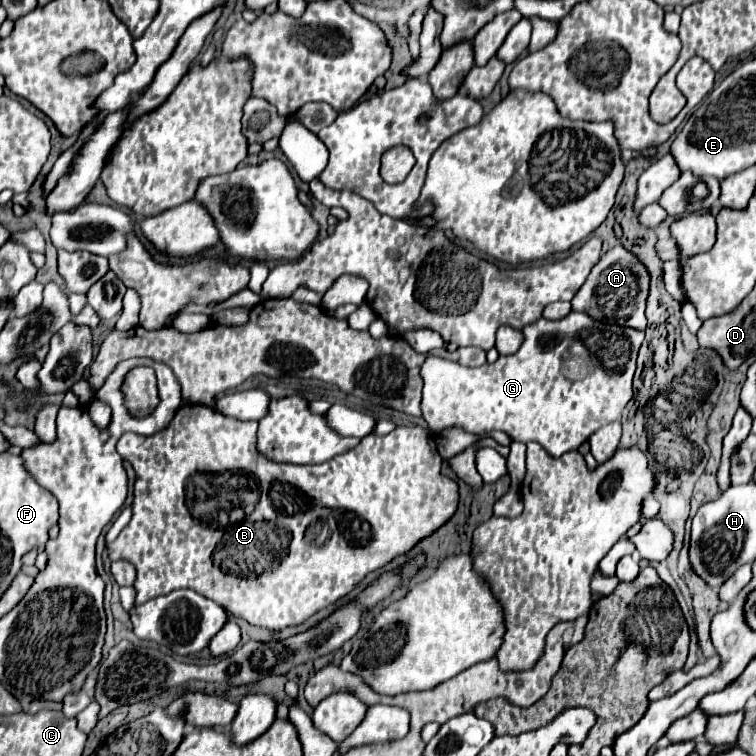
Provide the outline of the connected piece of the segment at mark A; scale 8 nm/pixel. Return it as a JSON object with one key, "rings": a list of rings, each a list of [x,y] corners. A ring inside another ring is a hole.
{"rings":[[[623,246],[609,248],[599,262],[593,266],[587,282],[579,288],[575,298],[571,300],[573,310],[589,314],[593,320],[619,324],[635,330],[645,330],[645,302],[649,296],[649,270],[647,266]]]}

